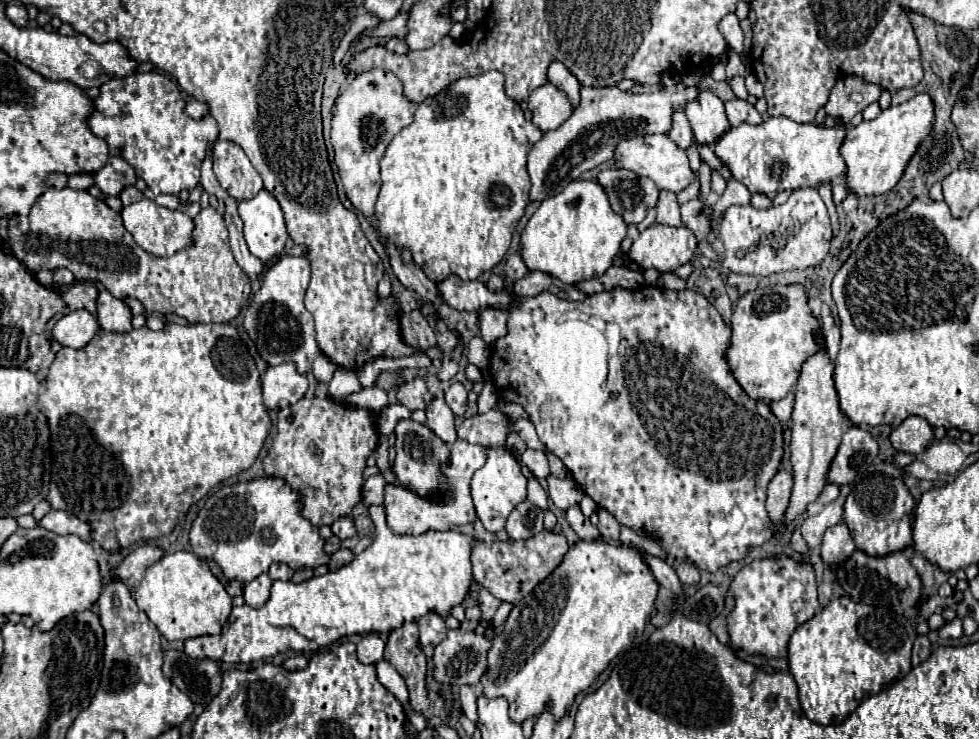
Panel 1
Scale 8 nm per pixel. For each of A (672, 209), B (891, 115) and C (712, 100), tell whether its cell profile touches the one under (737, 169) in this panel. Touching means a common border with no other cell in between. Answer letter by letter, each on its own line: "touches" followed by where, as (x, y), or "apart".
A: apart
B: touches (840, 154)
C: touches (721, 134)

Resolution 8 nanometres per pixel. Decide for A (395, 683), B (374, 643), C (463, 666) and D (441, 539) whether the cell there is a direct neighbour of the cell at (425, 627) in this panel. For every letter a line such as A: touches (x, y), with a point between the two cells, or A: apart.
A: apart
B: apart
C: touches (443, 639)
D: touches (434, 611)

